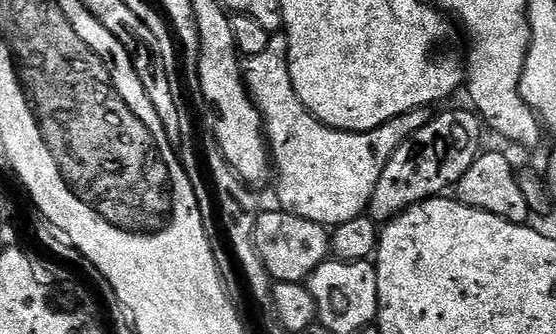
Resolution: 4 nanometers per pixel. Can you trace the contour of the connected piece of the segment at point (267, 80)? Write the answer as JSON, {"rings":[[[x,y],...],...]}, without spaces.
{"rings":[[[283,32],[272,34],[265,52],[247,58],[242,63],[241,69],[245,75],[247,92],[263,118],[263,129],[269,143],[271,160],[277,176],[279,174],[281,178],[278,205],[288,214],[296,214],[298,218],[313,220],[328,228],[353,221],[368,209],[374,188],[377,187],[377,182],[393,153],[406,139],[425,127],[431,119],[428,109],[411,110],[369,131],[368,134],[349,134],[317,121],[303,108],[291,83],[287,63],[287,36]]]}

